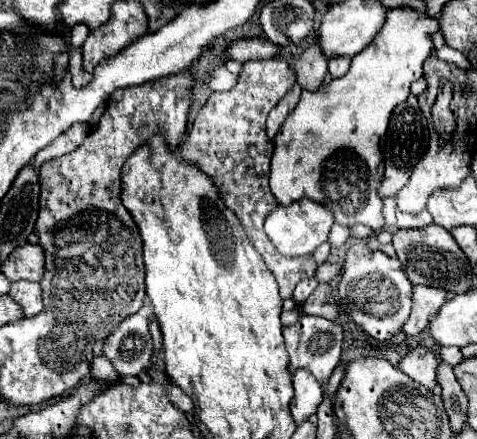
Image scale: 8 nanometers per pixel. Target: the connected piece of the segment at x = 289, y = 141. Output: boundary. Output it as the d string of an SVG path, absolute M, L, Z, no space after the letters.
M390 9L388 11L388 17L386 17L386 23L382 27L382 31L374 37L374 41L362 51L358 53L354 59L352 59L352 65L350 65L350 71L340 77L340 79L332 79L330 85L322 85L316 93L312 91L302 91L302 97L300 97L300 103L296 105L296 109L290 113L290 117L284 121L284 125L280 127L278 135L274 137L274 153L272 153L272 167L270 167L270 189L276 197L276 201L284 207L288 207L292 201L298 201L298 199L312 199L320 205L324 205L328 211L332 211L332 217L336 223L340 225L346 225L346 227L352 227L356 223L362 223L362 225L368 225L370 229L374 231L382 231L384 227L384 217L382 217L382 199L378 195L378 185L382 181L382 175L384 175L384 157L382 157L382 151L384 151L384 141L386 141L386 133L389 127L390 115L394 111L394 107L398 103L404 103L410 95L410 85L412 81L420 79L422 77L422 63L424 59L430 55L430 49L432 49L432 41L430 41L430 33L432 31L438 31L438 21L424 15L424 13L418 13L418 11L408 11L408 9Z

